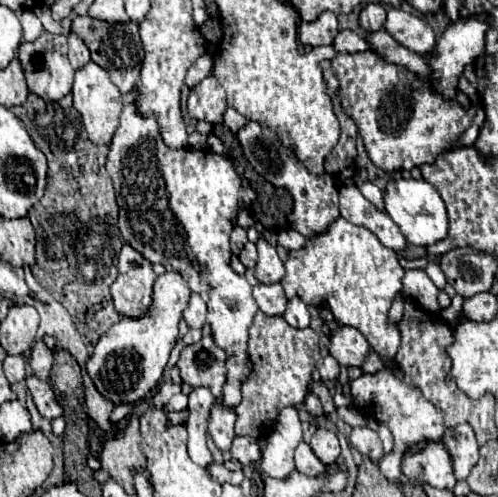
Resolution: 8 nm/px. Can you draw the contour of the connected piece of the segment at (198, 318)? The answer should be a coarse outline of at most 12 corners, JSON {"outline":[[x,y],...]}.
{"outline":[[190,295],[184,309],[188,327],[202,329],[206,323],[206,303],[200,295]]}

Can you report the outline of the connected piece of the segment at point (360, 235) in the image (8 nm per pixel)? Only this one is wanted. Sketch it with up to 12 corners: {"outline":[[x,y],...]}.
{"outline":[[336,219],[290,251],[286,297],[326,305],[398,379],[398,255]]}

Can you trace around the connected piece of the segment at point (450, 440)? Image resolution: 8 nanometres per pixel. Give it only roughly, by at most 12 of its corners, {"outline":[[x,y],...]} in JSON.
{"outline":[[468,423],[442,437],[456,479],[466,479],[478,463],[478,443]]}

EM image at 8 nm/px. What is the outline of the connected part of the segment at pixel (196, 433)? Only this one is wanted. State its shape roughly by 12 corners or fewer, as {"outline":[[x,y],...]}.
{"outline":[[206,387],[188,395],[188,455],[214,463],[206,425],[214,395]]}

